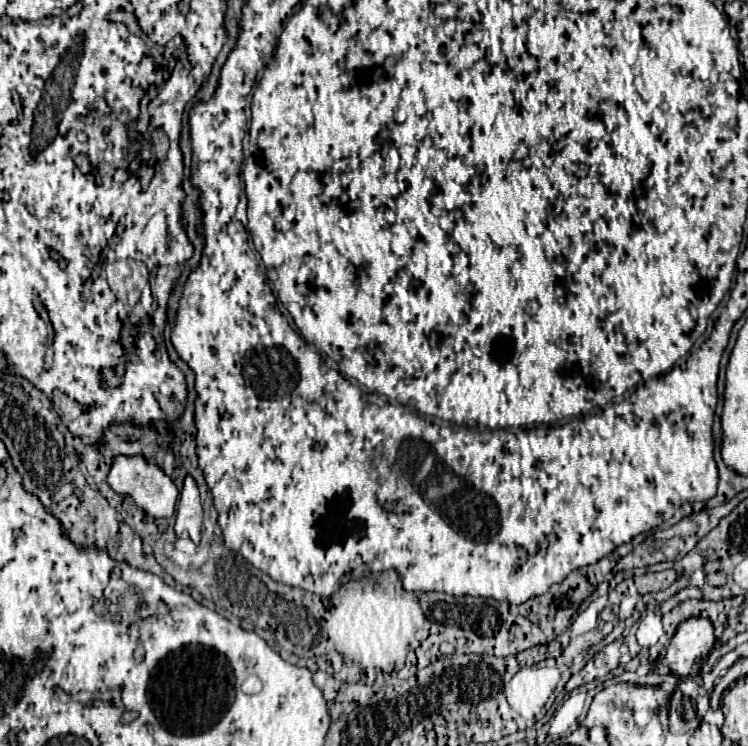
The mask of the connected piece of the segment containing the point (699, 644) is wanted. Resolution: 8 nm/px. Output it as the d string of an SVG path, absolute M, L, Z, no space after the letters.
M701 616L689 618L677 626L663 662L679 676L695 676L701 670L701 664L707 660L713 642L715 636L711 620Z

